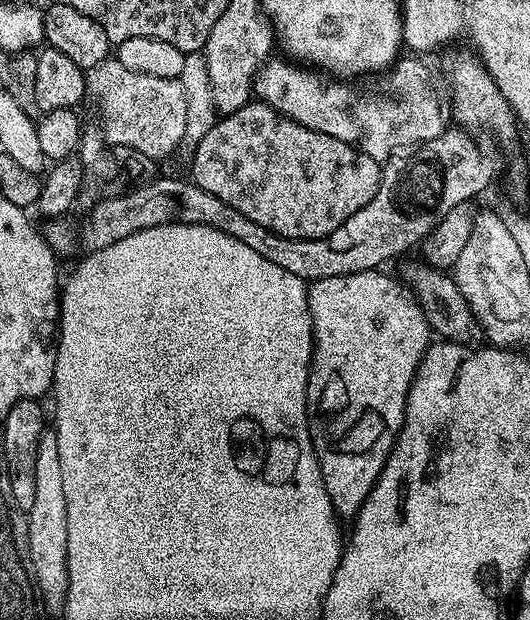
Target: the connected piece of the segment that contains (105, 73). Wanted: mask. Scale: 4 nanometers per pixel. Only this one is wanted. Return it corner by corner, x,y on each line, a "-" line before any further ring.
109,58
87,69
86,92
100,107
99,131
109,145
117,144
128,152
138,151
157,162
181,145
186,130
186,90
182,90
180,80
134,74
122,62

